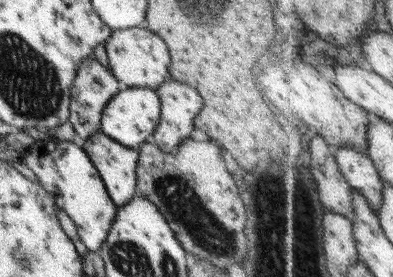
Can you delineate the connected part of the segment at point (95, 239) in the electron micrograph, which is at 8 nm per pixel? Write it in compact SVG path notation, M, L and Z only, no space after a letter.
M37 140L25 152L21 153L20 161L27 165L35 174L39 185L52 195L54 206L63 210L71 221L73 221L77 237L85 245L87 251L97 252L99 246L105 241L105 237L107 237L107 232L111 227L113 217L115 217L117 206L109 199L97 170L93 167L93 163L89 160L89 156L87 156L85 150L81 148L80 143L64 140Z

